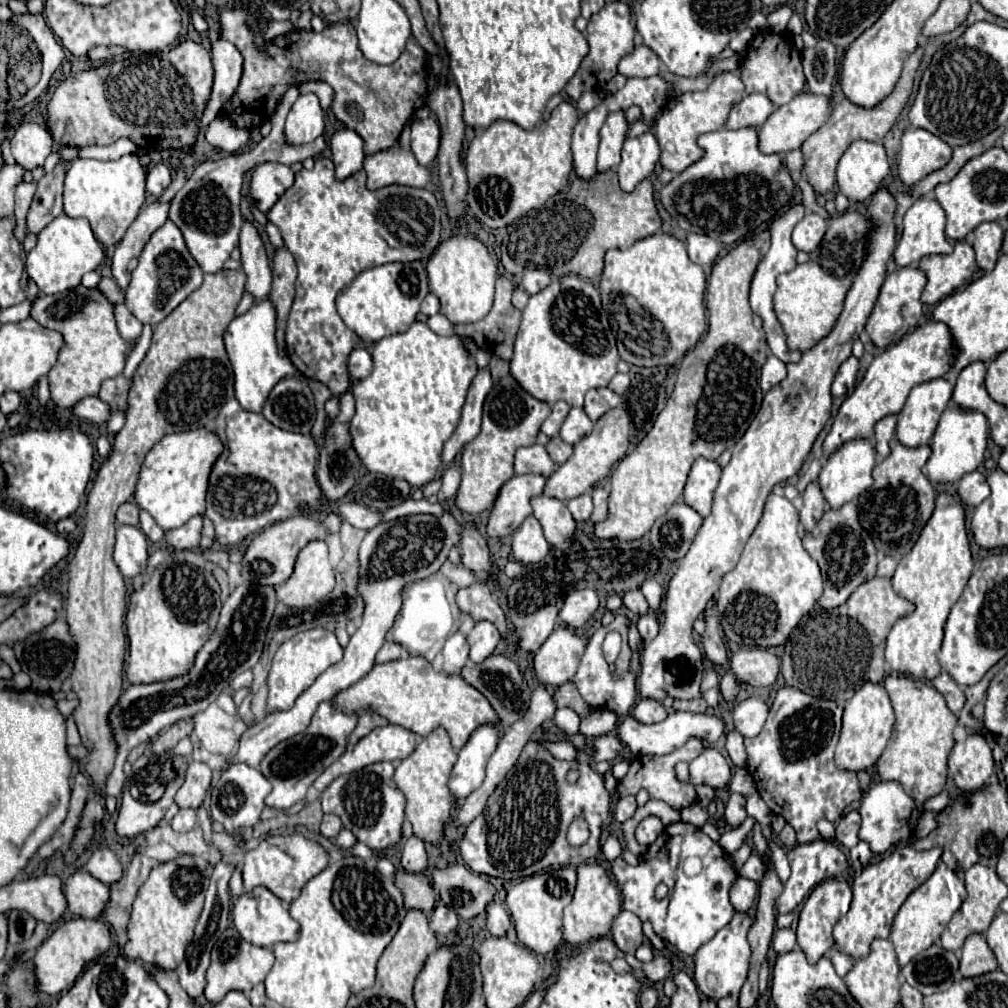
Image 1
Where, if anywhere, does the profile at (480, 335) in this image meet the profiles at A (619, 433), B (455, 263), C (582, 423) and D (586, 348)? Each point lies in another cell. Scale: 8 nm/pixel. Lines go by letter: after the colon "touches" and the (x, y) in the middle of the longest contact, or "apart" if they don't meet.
A: apart
B: touches (488, 311)
C: apart
D: touches (515, 336)

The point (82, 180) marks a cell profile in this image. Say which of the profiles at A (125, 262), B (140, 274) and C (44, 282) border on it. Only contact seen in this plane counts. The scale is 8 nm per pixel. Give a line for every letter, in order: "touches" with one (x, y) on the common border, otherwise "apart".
A: touches (130, 225)
B: apart
C: touches (89, 225)

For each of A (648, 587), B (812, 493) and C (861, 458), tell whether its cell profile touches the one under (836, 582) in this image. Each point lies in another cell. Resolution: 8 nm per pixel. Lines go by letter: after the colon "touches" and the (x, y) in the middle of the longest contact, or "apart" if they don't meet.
A: apart
B: touches (817, 522)
C: touches (842, 505)

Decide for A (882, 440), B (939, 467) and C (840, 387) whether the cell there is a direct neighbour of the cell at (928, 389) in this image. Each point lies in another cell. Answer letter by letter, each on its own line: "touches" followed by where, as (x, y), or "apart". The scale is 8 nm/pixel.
A: touches (896, 425)
B: touches (938, 423)
C: apart

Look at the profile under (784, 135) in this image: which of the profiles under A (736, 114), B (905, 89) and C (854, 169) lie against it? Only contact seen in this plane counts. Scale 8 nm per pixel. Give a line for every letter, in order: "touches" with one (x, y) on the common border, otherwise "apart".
A: touches (767, 118)
B: touches (823, 124)
C: apart

